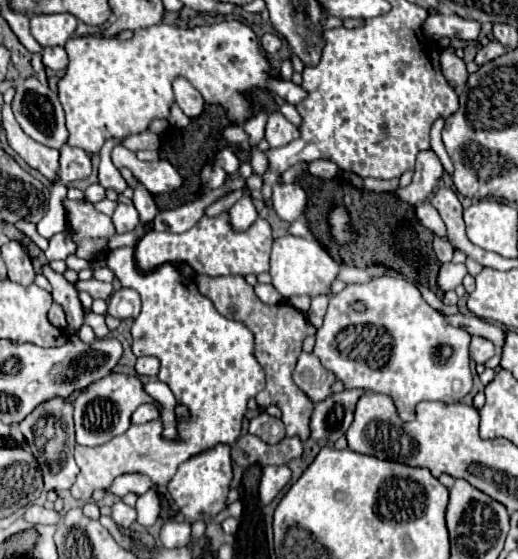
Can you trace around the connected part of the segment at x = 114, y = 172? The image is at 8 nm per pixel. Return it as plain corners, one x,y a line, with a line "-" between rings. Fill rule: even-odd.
108,140
106,144
104,144
104,148
100,150
100,168
98,168
98,178
100,178
100,184
104,186
104,188
112,188
112,190
116,190
118,194
122,194
126,188
128,188
128,184
124,182
124,178
120,176
120,170
112,164
112,160
110,160
110,152
112,152
112,148
118,144
120,140

